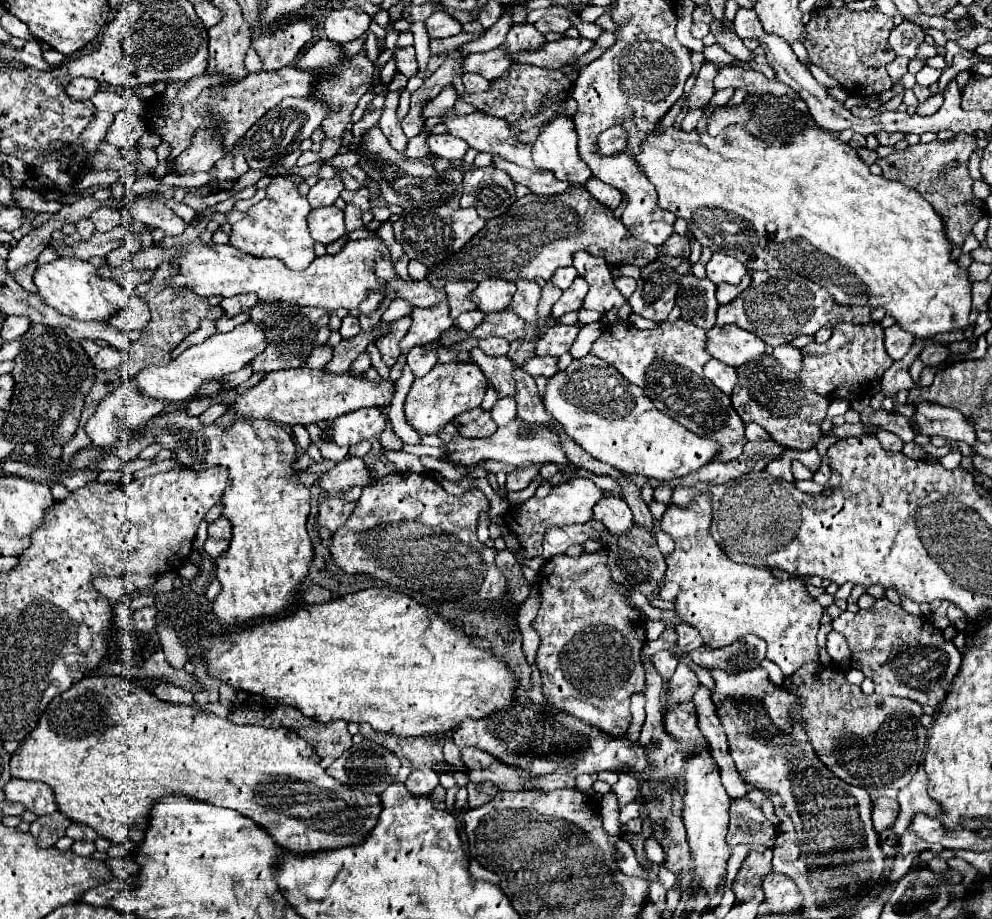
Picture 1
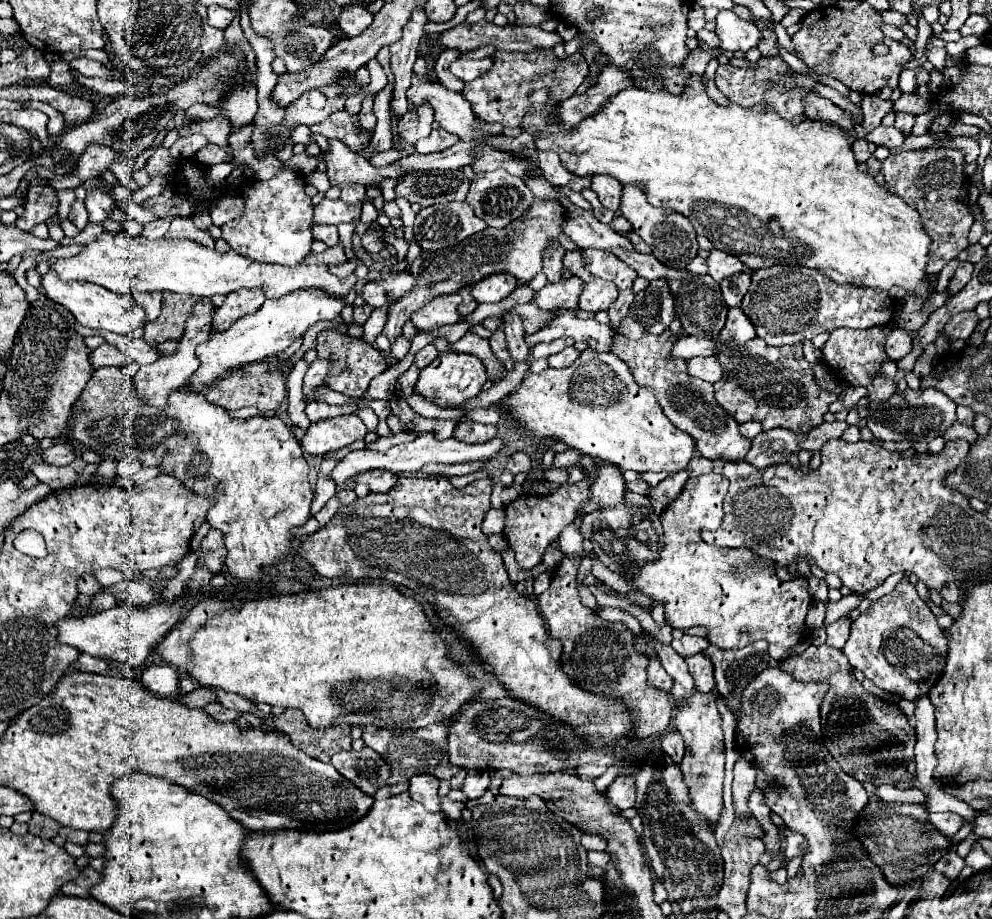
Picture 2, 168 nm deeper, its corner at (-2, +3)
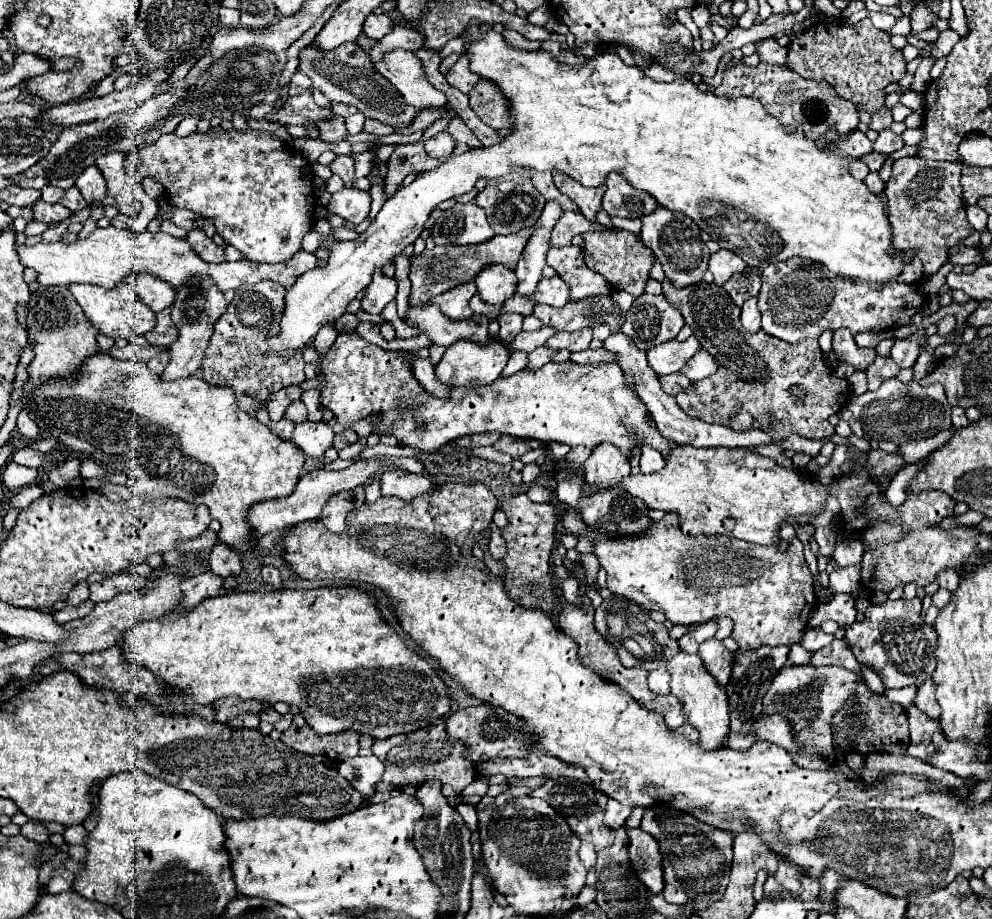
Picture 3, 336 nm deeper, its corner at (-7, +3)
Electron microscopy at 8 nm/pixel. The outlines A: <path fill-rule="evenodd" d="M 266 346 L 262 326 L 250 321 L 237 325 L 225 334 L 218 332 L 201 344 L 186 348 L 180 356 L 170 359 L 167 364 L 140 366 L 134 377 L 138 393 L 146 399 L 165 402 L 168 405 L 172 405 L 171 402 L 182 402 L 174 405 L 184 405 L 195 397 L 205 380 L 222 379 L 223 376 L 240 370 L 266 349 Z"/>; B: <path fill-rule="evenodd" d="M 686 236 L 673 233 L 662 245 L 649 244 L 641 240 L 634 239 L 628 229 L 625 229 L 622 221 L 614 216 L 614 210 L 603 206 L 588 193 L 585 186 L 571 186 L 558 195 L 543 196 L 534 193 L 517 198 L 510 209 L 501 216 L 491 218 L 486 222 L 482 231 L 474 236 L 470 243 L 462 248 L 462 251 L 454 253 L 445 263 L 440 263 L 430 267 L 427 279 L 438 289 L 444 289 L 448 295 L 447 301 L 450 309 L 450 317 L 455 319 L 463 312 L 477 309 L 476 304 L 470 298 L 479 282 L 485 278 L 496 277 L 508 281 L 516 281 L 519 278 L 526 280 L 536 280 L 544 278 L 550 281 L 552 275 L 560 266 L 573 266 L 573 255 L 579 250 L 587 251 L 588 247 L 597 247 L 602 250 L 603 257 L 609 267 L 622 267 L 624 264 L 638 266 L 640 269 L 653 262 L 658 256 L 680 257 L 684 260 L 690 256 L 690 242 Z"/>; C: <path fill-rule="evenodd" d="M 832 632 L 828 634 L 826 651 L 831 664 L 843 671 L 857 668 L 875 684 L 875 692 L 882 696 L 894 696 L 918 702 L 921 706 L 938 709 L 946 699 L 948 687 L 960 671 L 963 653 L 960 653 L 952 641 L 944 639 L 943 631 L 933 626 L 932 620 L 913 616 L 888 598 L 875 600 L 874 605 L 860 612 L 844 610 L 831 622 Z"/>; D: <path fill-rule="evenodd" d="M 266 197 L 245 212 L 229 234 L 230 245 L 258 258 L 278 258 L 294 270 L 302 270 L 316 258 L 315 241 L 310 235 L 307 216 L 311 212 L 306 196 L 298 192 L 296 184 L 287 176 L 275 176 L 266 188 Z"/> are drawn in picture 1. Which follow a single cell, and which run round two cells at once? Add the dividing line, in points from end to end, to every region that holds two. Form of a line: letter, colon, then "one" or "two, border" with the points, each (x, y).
A: one
B: two, border (477, 283), (473, 279), (449, 279), (443, 288)
C: two, border (833, 628), (846, 640), (850, 653), (850, 667)
D: one

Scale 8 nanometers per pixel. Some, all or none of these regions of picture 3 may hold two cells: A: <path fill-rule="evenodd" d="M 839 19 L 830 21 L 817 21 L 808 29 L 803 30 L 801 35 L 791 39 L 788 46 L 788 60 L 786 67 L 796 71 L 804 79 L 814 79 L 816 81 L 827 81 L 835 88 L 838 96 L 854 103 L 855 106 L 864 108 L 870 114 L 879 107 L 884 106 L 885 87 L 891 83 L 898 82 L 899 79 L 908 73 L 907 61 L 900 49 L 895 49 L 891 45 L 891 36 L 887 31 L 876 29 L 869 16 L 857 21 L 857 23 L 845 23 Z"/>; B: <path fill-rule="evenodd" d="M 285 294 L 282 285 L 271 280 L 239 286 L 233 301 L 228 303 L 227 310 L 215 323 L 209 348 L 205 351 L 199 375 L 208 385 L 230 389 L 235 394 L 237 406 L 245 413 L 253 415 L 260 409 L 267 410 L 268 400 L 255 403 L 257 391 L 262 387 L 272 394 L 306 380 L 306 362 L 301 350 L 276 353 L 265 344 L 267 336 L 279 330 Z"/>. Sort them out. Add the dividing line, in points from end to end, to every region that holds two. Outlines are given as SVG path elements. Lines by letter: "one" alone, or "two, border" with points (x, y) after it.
A: one
B: one

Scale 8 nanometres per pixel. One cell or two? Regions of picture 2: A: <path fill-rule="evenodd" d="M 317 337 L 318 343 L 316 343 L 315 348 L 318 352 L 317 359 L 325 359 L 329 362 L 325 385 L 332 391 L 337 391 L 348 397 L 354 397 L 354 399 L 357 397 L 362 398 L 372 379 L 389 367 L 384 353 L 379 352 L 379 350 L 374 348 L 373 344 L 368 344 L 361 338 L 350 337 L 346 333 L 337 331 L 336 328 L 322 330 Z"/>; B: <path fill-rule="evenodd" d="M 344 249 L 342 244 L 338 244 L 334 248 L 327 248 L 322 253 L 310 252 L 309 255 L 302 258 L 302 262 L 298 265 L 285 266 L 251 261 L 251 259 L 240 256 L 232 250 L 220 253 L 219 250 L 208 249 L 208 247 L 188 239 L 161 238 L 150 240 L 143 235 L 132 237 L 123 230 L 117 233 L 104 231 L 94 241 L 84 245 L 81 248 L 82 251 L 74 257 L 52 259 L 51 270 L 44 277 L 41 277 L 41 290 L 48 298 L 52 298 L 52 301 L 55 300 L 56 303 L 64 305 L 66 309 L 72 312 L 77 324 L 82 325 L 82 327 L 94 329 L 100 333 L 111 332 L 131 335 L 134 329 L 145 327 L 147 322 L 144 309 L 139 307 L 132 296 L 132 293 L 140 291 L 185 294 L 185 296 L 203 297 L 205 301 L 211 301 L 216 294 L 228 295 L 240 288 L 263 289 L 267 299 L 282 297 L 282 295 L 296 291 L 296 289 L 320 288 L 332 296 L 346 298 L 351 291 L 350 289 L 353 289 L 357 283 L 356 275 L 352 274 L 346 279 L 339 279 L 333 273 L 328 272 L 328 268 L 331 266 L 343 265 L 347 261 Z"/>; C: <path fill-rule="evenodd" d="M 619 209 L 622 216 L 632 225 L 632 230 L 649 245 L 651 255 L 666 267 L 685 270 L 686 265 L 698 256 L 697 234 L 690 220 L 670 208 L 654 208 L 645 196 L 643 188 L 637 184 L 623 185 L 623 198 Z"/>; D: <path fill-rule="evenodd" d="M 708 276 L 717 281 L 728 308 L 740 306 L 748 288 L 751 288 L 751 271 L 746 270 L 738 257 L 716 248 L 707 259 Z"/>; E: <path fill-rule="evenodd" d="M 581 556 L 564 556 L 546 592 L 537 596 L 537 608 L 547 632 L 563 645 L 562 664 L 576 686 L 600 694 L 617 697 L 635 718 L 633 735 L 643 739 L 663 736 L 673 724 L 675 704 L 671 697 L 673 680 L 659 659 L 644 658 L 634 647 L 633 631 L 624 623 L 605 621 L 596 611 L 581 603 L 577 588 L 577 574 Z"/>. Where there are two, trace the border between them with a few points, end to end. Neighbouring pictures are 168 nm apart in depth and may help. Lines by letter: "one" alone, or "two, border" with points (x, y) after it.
A: one
B: two, border (50, 270), (62, 280), (86, 280), (101, 285), (113, 292), (131, 294)
C: one
D: two, border (745, 270), (735, 272), (724, 278), (719, 284)
E: two, border (649, 660), (646, 667), (646, 681), (652, 686), (670, 692)

